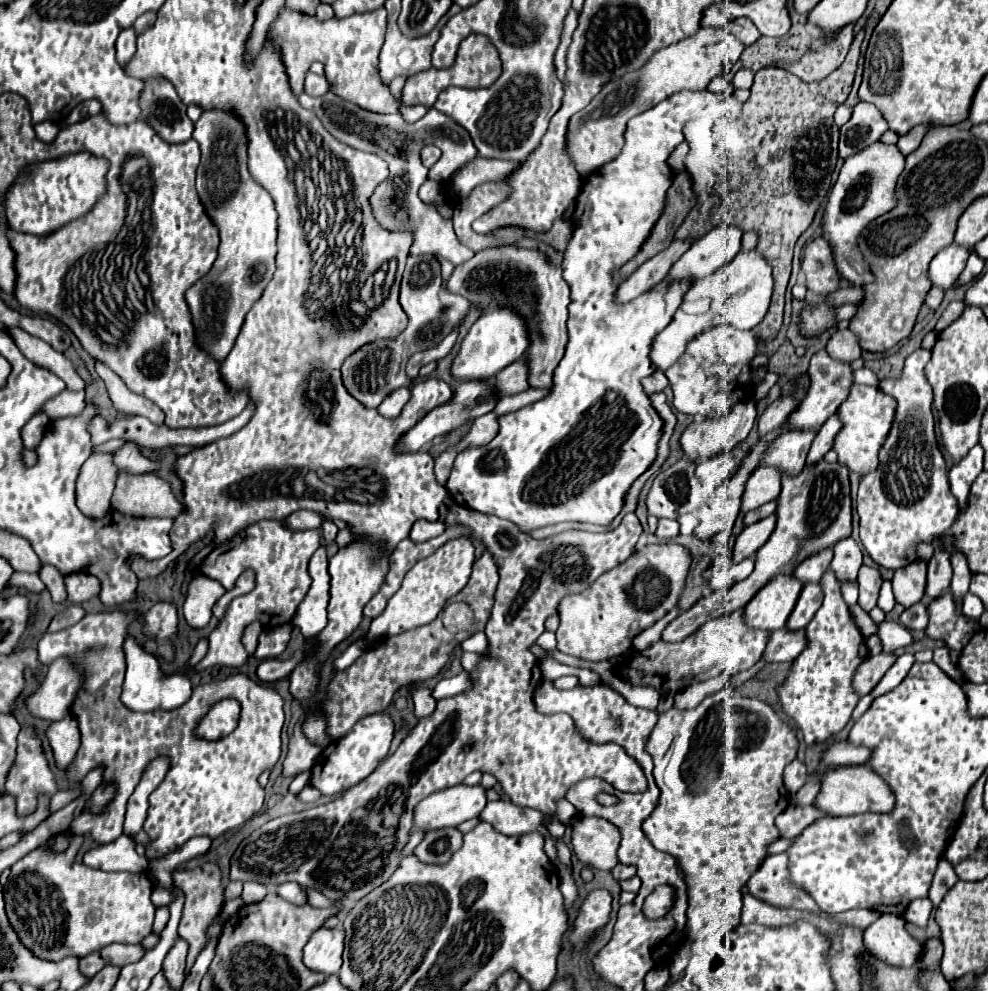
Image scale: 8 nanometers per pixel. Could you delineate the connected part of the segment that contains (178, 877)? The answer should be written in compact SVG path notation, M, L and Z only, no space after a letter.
M204 864L204 866L198 866L194 870L176 870L174 880L176 880L176 884L180 884L180 888L186 894L186 904L184 904L184 910L182 910L178 934L190 944L188 964L186 964L186 968L190 970L190 966L194 964L198 952L202 950L202 946L206 942L206 926L222 910L222 892L224 892L224 888L220 884L220 870L218 870L216 864Z

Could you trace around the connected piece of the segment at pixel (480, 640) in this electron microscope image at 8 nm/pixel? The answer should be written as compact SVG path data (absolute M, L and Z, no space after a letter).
M483 631L476 632L460 644L465 652L483 654L488 651L488 640Z

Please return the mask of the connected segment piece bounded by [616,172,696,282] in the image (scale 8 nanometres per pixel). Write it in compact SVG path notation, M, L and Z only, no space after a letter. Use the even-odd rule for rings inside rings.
M682 172L682 174L674 176L674 182L672 182L672 186L668 188L668 194L666 194L664 212L660 214L658 222L654 224L650 236L646 238L646 242L642 244L638 254L632 260L628 260L622 268L618 268L616 280L624 282L638 266L642 266L652 256L660 254L664 248L668 248L672 238L674 238L676 228L684 222L684 218L688 216L688 212L694 204L696 204L696 194L692 192L688 172ZM664 242L666 242L666 246L664 246Z

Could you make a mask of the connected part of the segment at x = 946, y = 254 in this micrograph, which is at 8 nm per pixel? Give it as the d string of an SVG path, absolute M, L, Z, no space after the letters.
M950 244L940 254L936 254L928 270L932 286L942 290L952 288L956 278L962 274L966 260L968 260L968 248L956 246L956 244Z

